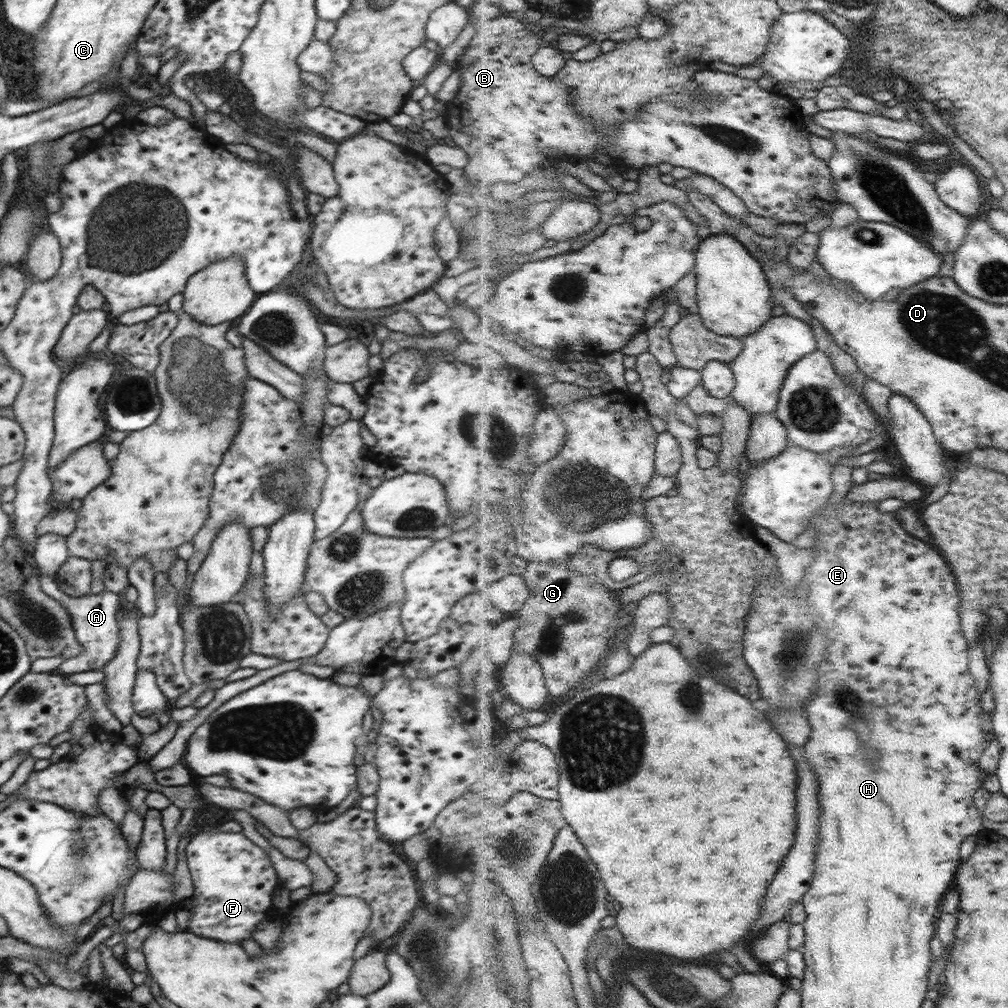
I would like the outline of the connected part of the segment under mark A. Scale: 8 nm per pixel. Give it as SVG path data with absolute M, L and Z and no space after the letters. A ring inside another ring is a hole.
M53 576L40 577L40 589L50 597L58 600L58 602L66 606L71 616L72 626L74 628L76 640L84 646L84 651L76 657L66 659L60 664L56 673L64 673L65 675L74 674L76 672L89 670L102 670L114 656L120 644L120 625L118 620L118 606L120 606L120 595L104 589L98 594L84 595L74 597L62 592L58 588L58 584Z

